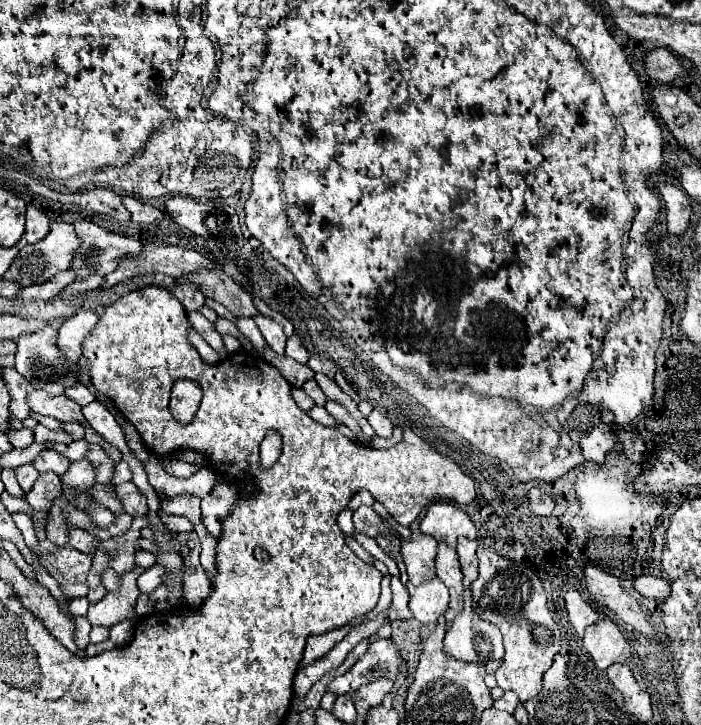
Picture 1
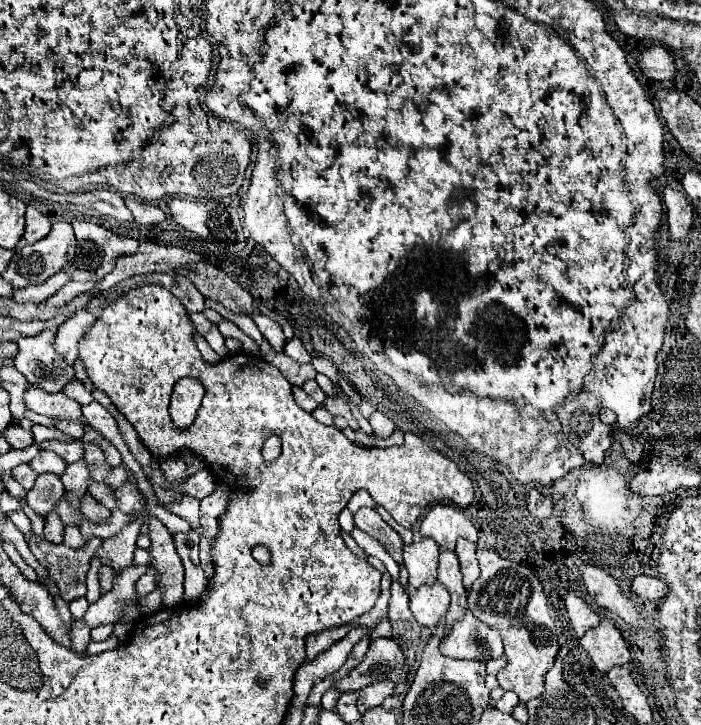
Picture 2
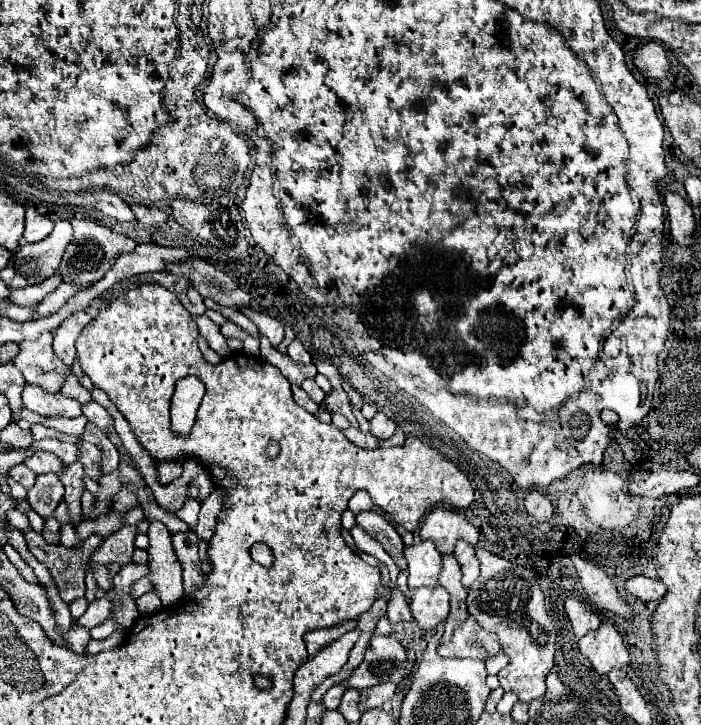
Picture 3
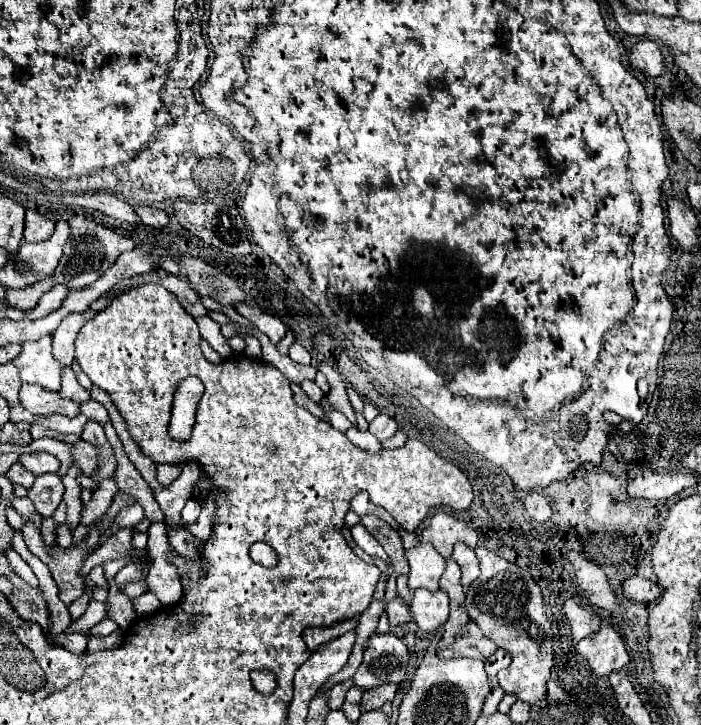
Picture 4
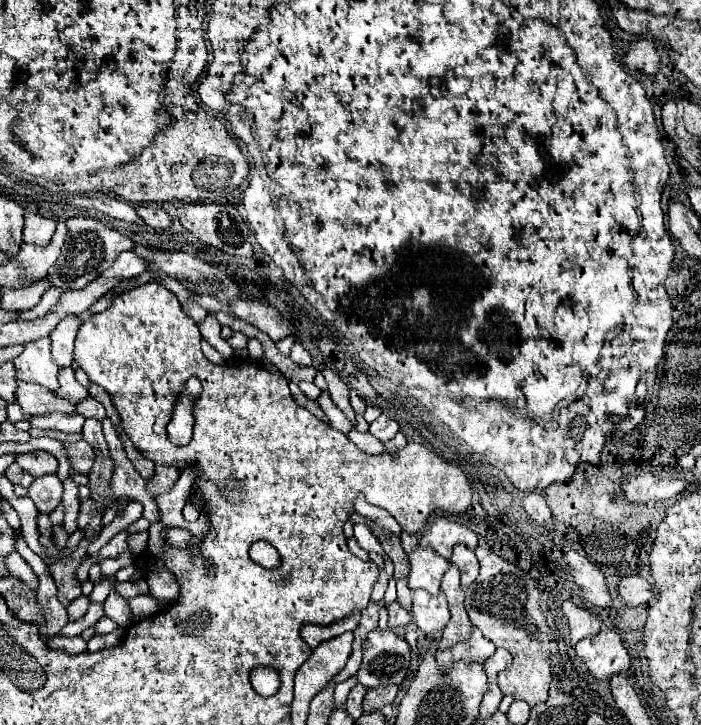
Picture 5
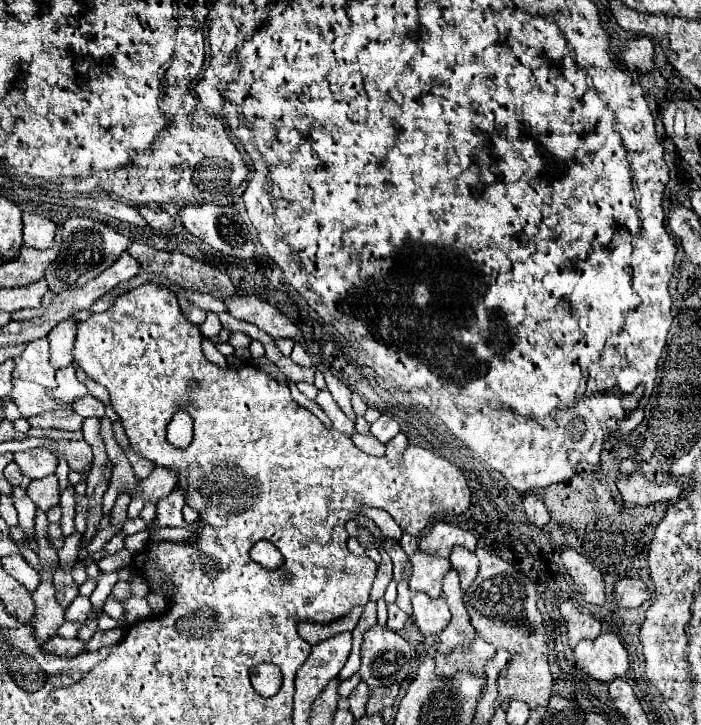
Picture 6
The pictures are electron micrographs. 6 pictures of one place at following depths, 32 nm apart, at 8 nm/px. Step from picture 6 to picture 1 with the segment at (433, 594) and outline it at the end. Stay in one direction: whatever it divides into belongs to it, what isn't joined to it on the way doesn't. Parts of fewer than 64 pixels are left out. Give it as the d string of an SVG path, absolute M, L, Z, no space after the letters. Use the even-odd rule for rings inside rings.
M416 534L412 540L402 540L402 558L412 586L436 578L436 540L426 534Z

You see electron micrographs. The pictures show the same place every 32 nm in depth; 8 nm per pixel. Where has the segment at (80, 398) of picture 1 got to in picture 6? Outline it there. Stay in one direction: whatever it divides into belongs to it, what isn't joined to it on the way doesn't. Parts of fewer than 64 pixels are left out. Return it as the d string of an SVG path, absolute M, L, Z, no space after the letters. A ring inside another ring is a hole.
M66 366L66 368L58 370L56 382L58 382L58 386L54 390L48 390L48 396L52 396L54 400L60 400L60 402L66 402L66 404L74 402L76 398L80 398L88 392L86 386L82 382L78 382L72 366Z

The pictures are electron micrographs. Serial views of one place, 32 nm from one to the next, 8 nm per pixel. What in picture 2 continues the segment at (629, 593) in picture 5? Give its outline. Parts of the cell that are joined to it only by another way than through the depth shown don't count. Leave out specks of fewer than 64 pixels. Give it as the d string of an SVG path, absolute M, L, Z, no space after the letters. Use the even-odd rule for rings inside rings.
M636 576L630 582L632 594L644 598L644 600L662 600L668 594L668 586L660 578L650 576Z

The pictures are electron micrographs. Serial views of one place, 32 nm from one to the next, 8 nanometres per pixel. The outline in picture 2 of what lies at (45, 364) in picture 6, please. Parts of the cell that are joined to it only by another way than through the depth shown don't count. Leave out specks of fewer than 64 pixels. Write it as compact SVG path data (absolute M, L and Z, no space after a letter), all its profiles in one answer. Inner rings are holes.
M44 330L36 338L22 338L14 358L14 366L32 386L40 386L52 394L62 392L64 384L74 378L74 368L64 364L52 346L54 336L54 330Z

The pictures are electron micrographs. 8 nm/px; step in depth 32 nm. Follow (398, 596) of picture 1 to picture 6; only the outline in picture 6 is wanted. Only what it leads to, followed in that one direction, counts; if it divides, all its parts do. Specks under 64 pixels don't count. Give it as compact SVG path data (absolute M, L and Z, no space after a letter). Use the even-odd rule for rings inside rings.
M388 604L388 622L386 622L386 626L390 630L402 630L406 620L408 620L408 616L396 604Z

